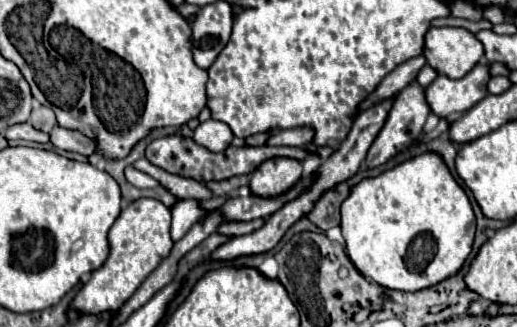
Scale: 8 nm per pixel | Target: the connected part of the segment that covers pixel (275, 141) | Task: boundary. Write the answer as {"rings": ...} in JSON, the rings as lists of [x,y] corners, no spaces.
{"rings":[[[310,126],[302,128],[288,128],[288,130],[278,130],[268,144],[272,146],[306,146],[314,140],[314,130]]]}

